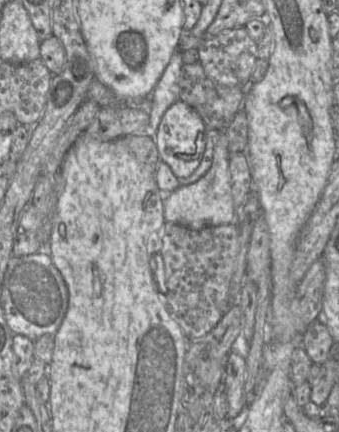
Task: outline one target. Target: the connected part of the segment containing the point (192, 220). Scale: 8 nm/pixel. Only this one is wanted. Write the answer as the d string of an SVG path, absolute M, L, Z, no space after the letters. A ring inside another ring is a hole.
M225 130L213 131L213 159L210 169L195 183L180 185L171 193L164 194L164 219L198 230L207 226L236 224L231 178L229 173L229 151Z

